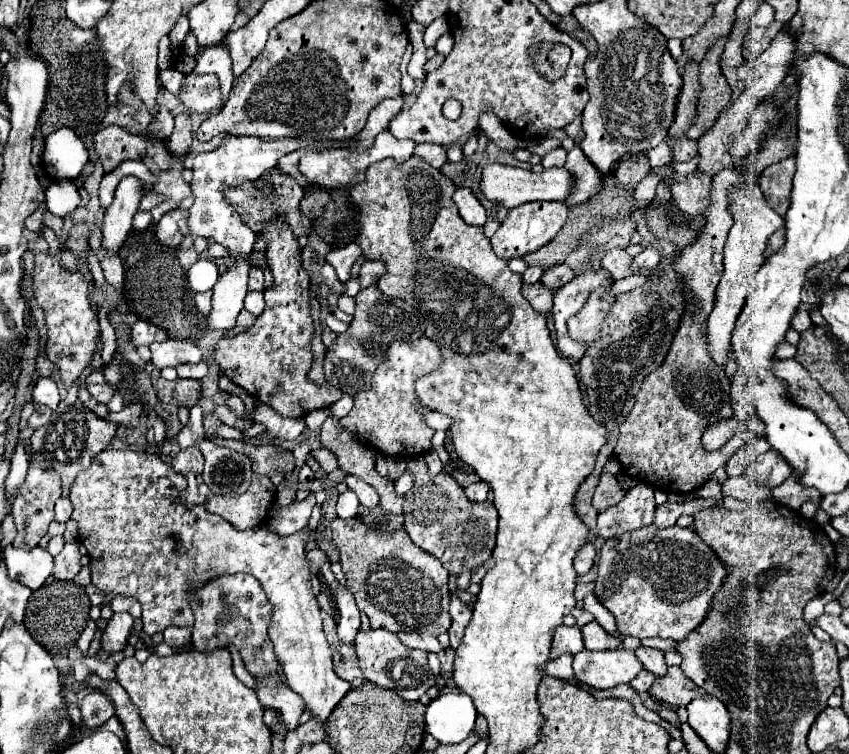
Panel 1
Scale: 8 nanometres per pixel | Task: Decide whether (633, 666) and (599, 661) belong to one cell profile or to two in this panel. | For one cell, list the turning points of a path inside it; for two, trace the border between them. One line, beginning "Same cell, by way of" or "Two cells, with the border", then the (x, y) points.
Same cell, by way of (616, 666)

